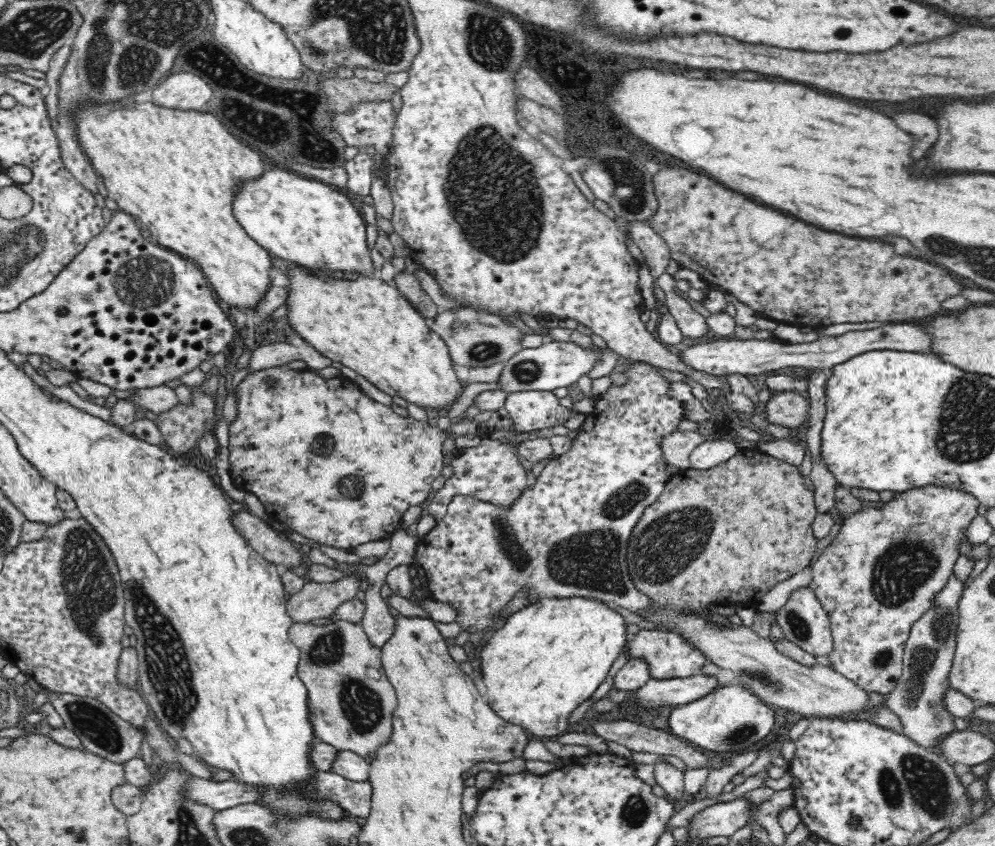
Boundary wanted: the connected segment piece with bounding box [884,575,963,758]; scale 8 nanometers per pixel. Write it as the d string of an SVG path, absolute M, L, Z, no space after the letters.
M950 576L944 588L934 599L932 608L924 613L912 626L903 652L902 676L898 678L894 690L886 695L885 705L898 715L902 734L916 744L930 749L944 758L939 744L944 737L956 731L954 719L946 703L947 690L951 688L949 674L953 665L958 628L958 601L962 581Z

